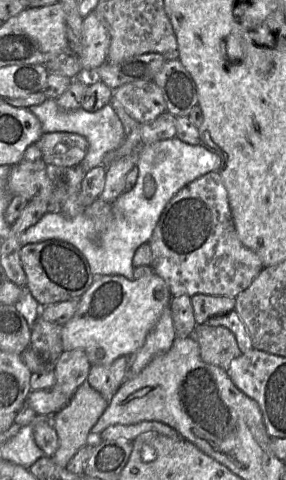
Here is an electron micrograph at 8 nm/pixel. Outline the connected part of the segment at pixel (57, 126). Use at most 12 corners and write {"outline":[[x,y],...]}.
{"outline":[[54,99],[28,110],[43,133],[83,136],[84,171],[102,164],[124,140],[110,104],[66,111]]}

